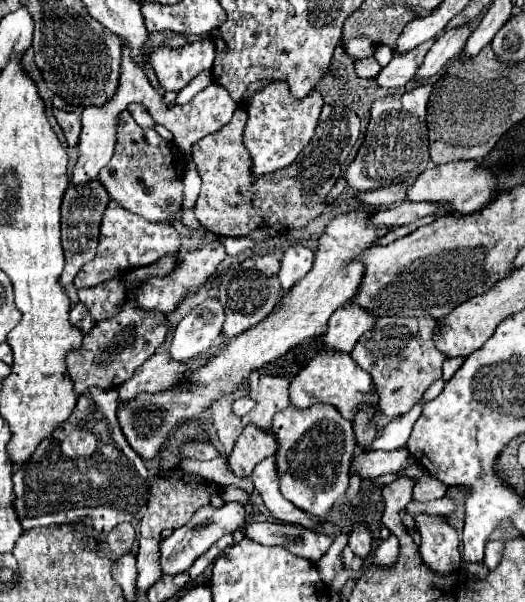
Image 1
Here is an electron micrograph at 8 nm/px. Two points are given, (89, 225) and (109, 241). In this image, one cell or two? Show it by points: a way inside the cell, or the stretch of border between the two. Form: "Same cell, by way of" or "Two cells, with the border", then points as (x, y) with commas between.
Two cells, with the border (73, 282), (81, 267), (90, 263), (97, 254), (103, 215), (112, 200)

